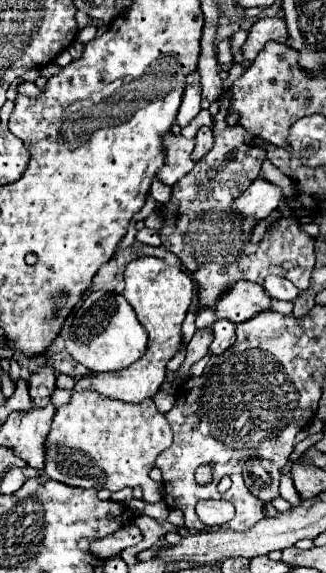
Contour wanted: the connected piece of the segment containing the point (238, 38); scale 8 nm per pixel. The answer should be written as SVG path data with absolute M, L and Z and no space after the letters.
M239 31L239 33L235 33L233 35L233 41L231 41L231 49L233 49L233 57L235 57L235 61L243 61L243 55L241 55L241 47L245 45L245 41L247 41L247 31Z

